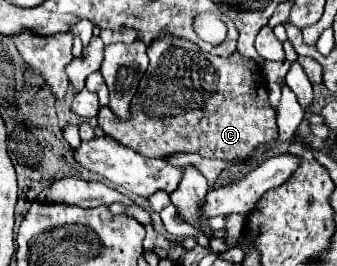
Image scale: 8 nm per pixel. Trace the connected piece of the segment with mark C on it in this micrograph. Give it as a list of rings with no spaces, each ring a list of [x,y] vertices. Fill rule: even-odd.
[[[162,34],[148,46],[150,66],[144,72],[138,92],[130,102],[130,118],[120,120],[110,106],[98,112],[98,126],[104,134],[128,144],[148,158],[172,154],[200,154],[202,158],[248,158],[252,150],[278,136],[276,112],[268,104],[268,86],[262,68],[242,54],[226,58],[212,56],[186,42]]]

